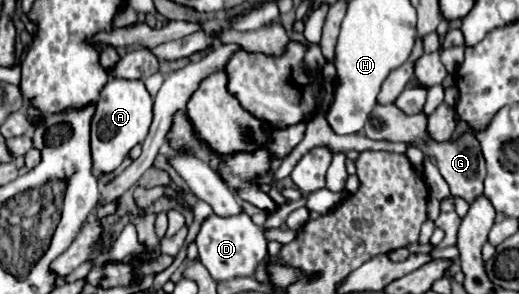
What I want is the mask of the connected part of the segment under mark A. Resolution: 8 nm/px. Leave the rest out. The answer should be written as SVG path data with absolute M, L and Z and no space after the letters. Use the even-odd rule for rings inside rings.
M112 77L102 89L100 99L96 101L96 115L92 119L92 173L116 169L128 151L142 143L148 135L152 123L152 99L142 81L128 81Z

